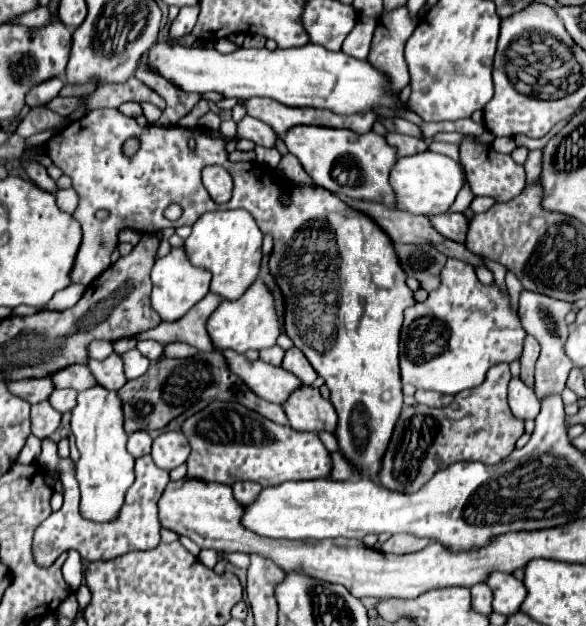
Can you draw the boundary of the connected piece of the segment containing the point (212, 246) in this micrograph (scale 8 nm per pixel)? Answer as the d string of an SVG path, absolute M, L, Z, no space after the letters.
M214 210L202 214L186 240L186 252L194 266L212 272L212 290L224 300L238 300L258 278L262 262L262 232L246 210Z

